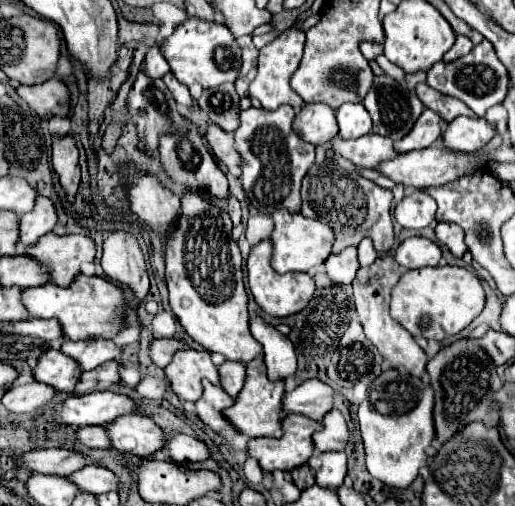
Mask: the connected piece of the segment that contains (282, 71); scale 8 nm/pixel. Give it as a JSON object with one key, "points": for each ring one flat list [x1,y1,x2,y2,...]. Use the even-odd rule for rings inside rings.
{"points":[[288,28,282,32,282,36,278,36,272,44,264,46,260,50,260,58,258,58,258,76,252,80,250,84,250,96,258,98,262,102,262,108,266,110,276,110,282,104,290,104,294,110,300,110,304,100,292,90,290,86,290,76,296,72,300,60,302,60,302,50,304,50,304,32,302,30,294,30]]}

